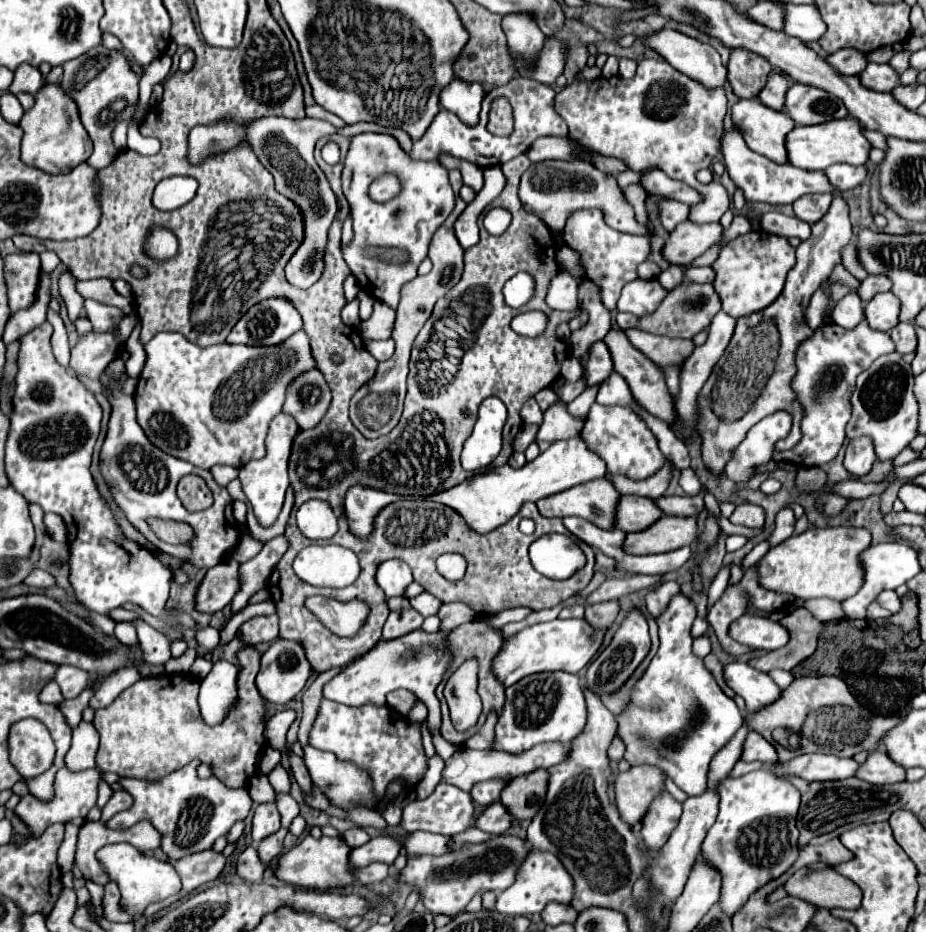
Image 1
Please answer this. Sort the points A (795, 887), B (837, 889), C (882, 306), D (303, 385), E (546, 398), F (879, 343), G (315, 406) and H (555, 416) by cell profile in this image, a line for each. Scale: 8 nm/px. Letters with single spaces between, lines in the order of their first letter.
A B
C
D G
E
F
H

